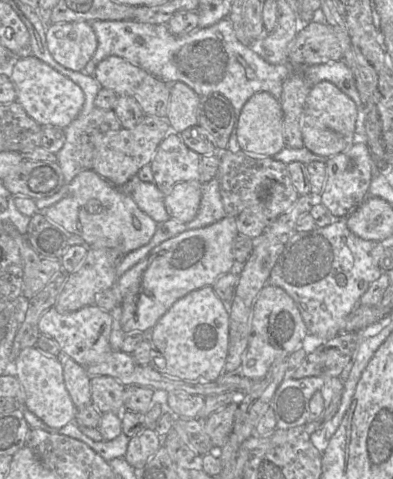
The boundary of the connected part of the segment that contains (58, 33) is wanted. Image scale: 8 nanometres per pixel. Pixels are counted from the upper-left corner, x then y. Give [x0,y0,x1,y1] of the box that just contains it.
[46,22,98,71]

